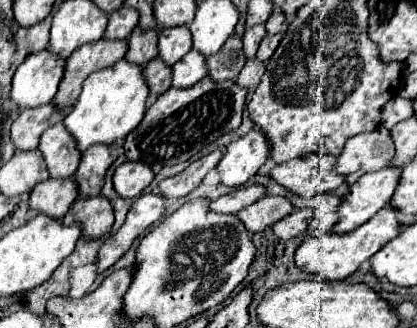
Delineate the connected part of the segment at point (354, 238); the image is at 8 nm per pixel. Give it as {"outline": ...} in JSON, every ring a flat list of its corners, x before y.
{"outline":[[384,206,372,220,358,226,356,230,348,234,328,234,318,238,308,238,298,250,296,250,296,266,300,270,306,270,310,274,320,276,322,280,344,280,348,278,362,262,366,262,372,254,376,254,386,242,390,242,394,236,400,234,400,222,398,212,390,206]]}

